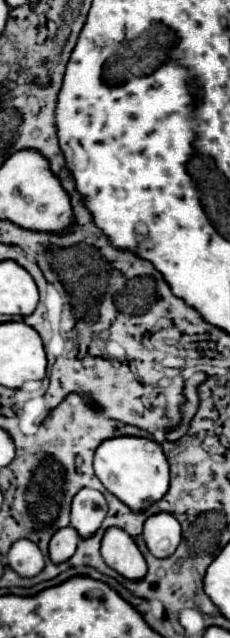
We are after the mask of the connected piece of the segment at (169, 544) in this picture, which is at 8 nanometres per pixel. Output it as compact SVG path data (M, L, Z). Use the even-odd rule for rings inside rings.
M155 514L145 522L143 538L155 558L167 558L181 542L181 526L171 514Z

